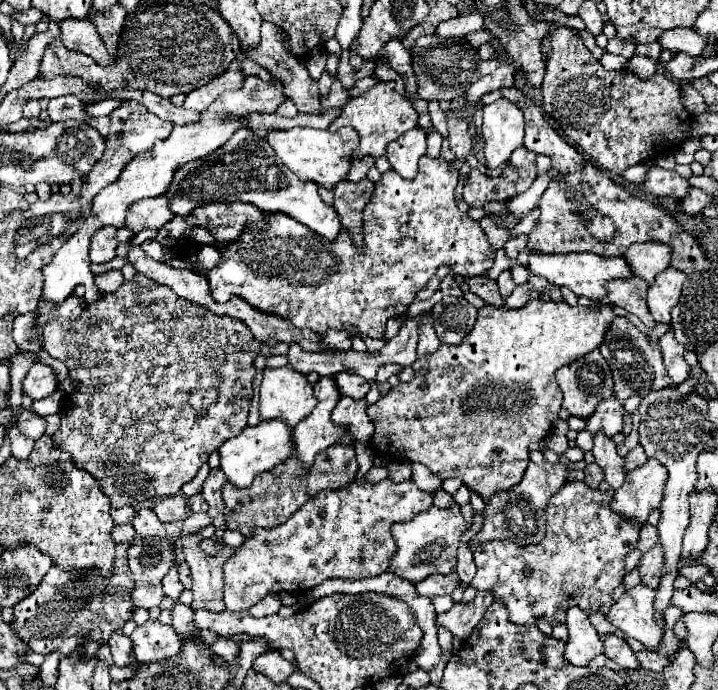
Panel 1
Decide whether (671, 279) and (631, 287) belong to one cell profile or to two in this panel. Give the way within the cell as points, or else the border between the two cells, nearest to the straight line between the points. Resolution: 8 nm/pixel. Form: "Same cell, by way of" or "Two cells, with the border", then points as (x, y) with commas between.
Two cells, with the border (650, 285), (650, 288), (647, 292), (646, 301), (652, 319), (655, 320), (656, 323)

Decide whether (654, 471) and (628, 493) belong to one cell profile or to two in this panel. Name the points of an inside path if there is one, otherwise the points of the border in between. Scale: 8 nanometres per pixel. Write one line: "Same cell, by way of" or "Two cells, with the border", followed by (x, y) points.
Same cell, by way of (643, 482)

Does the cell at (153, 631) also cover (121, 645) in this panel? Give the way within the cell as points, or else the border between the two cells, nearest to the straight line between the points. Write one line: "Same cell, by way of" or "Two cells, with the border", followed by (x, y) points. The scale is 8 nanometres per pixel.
Two cells, with the border (130, 636), (131, 640), (133, 641), (135, 658), (137, 658), (137, 660), (141, 664)

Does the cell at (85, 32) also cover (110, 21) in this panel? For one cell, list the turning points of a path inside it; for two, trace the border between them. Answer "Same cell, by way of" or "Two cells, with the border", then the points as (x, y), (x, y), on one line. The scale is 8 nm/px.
Two cells, with the border (90, 17), (93, 24), (95, 24), (95, 28), (97, 28), (97, 32), (102, 36), (109, 54), (113, 58)

